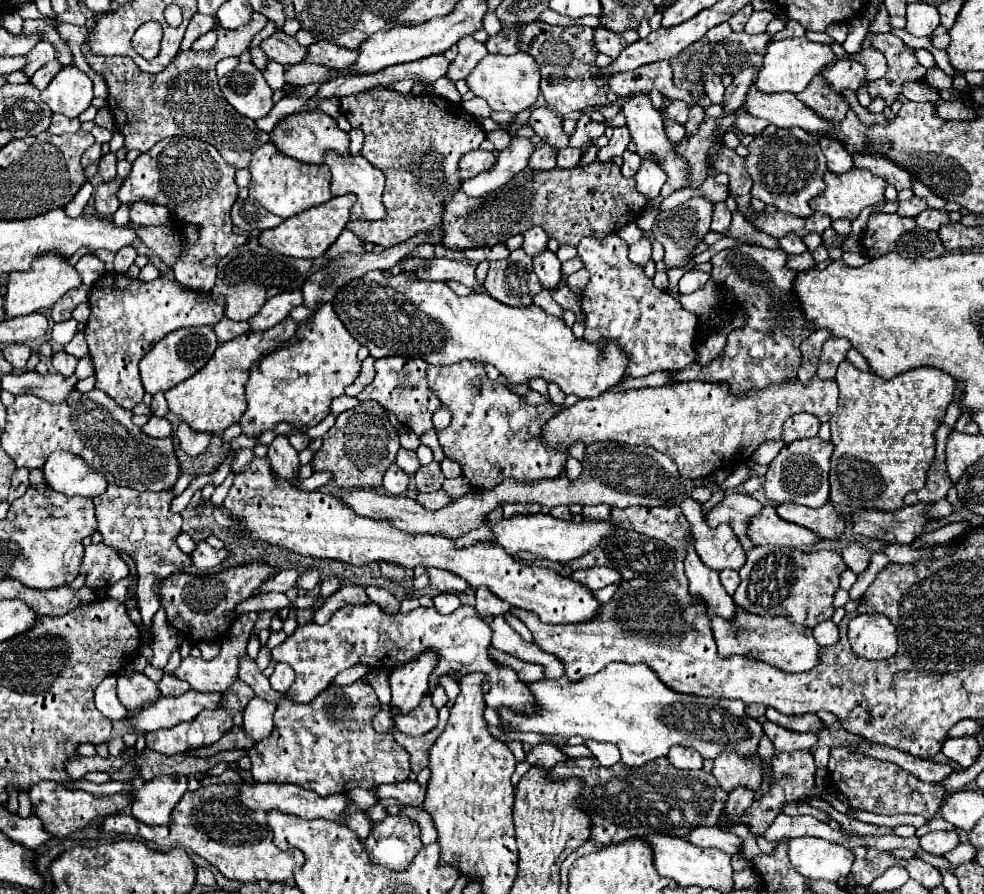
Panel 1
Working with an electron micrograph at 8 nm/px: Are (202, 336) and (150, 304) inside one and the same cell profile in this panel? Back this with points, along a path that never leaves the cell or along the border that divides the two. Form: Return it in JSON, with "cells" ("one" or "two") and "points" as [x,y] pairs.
{"cells":"two","points":[[145,392],[140,376],[139,363],[156,342],[159,342],[170,332],[175,332],[182,328],[205,325],[213,327]]}

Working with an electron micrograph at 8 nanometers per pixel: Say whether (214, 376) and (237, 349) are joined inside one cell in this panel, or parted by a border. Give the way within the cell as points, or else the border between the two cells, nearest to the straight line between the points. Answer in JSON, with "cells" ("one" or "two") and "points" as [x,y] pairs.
{"cells":"one","points":[[221,373]]}

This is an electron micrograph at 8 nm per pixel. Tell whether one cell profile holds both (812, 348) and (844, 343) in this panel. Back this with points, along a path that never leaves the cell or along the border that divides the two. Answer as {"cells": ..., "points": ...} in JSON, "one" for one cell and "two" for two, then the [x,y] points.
{"cells":"two","points":[[817,375],[819,359],[822,355],[822,348],[830,338],[833,338],[833,336]]}

